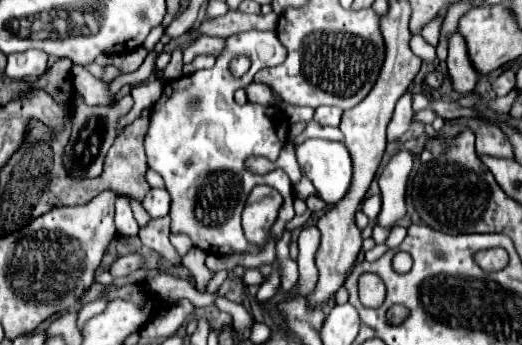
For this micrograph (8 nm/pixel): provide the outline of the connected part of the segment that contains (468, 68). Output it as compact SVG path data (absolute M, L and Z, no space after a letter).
M459 32L449 36L449 60L447 60L447 70L453 82L453 88L457 92L469 94L473 92L479 74L475 72L475 68L471 66L471 60L467 58L467 50L465 50L465 42L461 38Z

